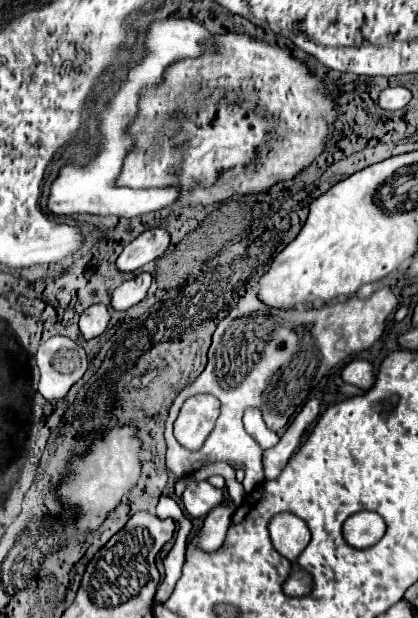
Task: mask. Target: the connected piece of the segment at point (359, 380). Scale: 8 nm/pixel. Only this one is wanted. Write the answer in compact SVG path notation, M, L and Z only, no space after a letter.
M354 359L352 363L348 363L342 371L342 379L344 383L350 383L358 389L370 389L374 385L374 373L372 373L372 365L368 361L362 359Z

